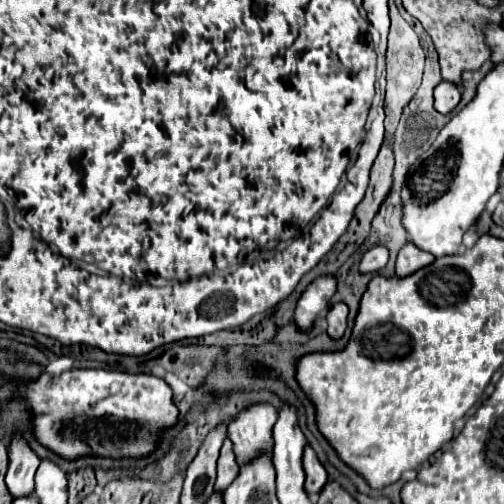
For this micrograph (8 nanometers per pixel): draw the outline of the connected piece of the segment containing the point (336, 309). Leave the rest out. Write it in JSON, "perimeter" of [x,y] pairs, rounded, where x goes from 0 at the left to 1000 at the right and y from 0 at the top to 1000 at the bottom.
{"perimeter":[[[667,599],[655,607],[655,615],[647,623],[647,639],[651,639],[651,663],[659,671],[675,671],[683,663],[687,627],[690,627],[690,607],[683,599]]]}

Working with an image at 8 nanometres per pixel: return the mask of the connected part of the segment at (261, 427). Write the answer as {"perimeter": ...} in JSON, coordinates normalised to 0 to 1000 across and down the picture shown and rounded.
{"perimeter":[[[500,806],[472,821],[472,829],[452,845],[452,869],[464,881],[472,925],[488,925],[520,901],[540,897],[540,849],[548,829],[552,817],[540,806]]]}

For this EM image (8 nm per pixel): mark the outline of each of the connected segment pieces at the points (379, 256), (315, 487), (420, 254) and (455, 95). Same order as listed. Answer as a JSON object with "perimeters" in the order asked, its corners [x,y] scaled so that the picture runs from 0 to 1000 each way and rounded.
{"perimeters":[[[[750,484],[750,488],[738,488],[722,508],[718,508],[718,520],[714,520],[714,540],[746,540],[754,532],[762,532],[770,520],[770,492]]],[[[607,885],[603,933],[607,933],[607,972],[611,972],[611,980],[635,980],[635,972],[647,960],[647,933],[631,917],[627,897],[615,885]]],[[[806,480],[806,488],[794,496],[790,516],[786,516],[786,548],[817,544],[817,536],[833,536],[833,532],[849,528],[857,516],[861,516],[857,504],[833,496],[817,480]]],[[[877,159],[865,175],[861,175],[861,214],[873,226],[893,226],[913,202],[913,175],[897,163]]]]}

